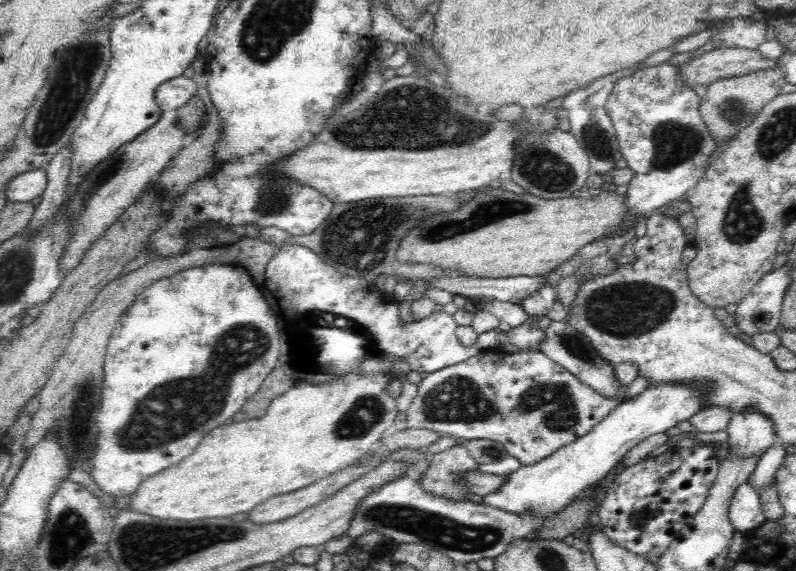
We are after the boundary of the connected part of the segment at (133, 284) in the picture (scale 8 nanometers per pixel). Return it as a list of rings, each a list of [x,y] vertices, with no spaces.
[[[200,247],[176,256],[162,256],[148,261],[144,265],[109,282],[96,298],[86,307],[82,317],[74,324],[72,336],[53,366],[50,378],[45,382],[33,406],[30,430],[24,436],[22,450],[25,458],[31,450],[46,436],[54,435],[60,447],[66,453],[66,465],[70,470],[79,470],[90,474],[93,469],[93,457],[98,442],[97,418],[102,406],[102,389],[104,382],[104,361],[107,344],[114,327],[124,312],[132,306],[140,292],[163,278],[183,270],[200,267]]]

